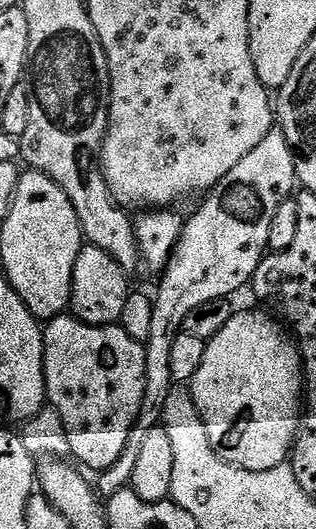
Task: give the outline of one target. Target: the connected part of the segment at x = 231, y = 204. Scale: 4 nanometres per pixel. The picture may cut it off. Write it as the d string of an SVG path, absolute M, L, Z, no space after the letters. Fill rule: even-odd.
M273 130L203 197L204 205L192 217L189 215L185 219L180 241L159 277L160 289L154 292L150 338L143 341L146 390L142 394L142 406L138 410L136 424L130 430L130 438L126 438L126 450L118 454L118 462L114 462L114 466L99 473L98 492L101 497L107 498L131 485L134 466L146 434L150 434L152 428L161 427L166 398L174 387L170 374L171 348L187 316L203 303L232 298L239 288L247 289L251 285L253 274L270 252L270 222L274 222L280 203L289 199L297 188L296 154L290 142L286 142L286 134Z

